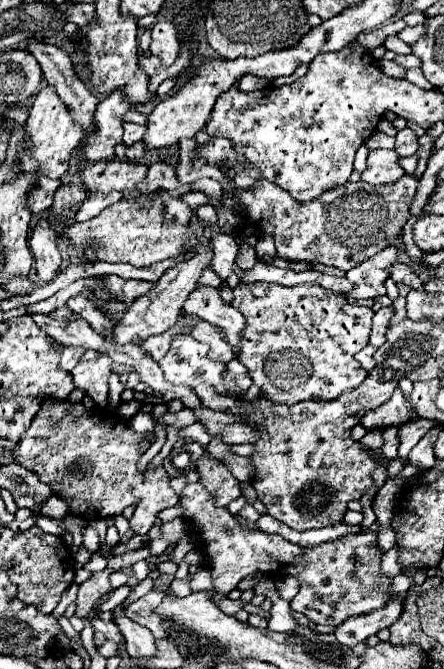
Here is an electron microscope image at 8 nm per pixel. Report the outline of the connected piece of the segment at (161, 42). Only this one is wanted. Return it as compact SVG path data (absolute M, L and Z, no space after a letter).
M158 20L152 26L150 52L154 56L158 56L162 62L170 64L170 62L174 62L178 50L180 50L180 38L178 38L174 24L170 20Z

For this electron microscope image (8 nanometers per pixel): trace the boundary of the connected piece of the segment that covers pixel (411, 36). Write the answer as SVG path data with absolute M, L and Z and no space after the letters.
M420 24L420 26L414 26L414 28L404 28L400 34L398 34L398 38L402 40L402 42L406 42L406 44L414 44L418 38L422 38L422 34L426 32L426 26L424 24Z

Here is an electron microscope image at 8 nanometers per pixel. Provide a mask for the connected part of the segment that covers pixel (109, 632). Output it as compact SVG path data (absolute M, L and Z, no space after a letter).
M96 618L96 620L92 620L92 624L94 624L94 628L100 630L108 640L114 640L118 646L124 644L124 637L120 634L118 626L114 626L114 622L102 622L100 618Z

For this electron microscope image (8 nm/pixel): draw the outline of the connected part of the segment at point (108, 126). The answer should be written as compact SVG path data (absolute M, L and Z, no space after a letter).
M120 90L108 94L98 104L98 134L94 134L94 138L90 138L90 146L82 150L86 160L98 162L114 156L114 146L122 142L122 116L130 108L130 102L126 102Z

